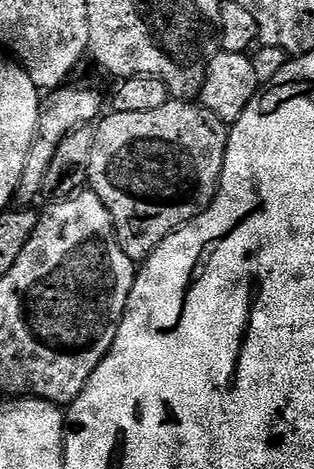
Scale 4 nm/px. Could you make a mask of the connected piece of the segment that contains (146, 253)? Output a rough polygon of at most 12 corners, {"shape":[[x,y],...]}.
{"shape":[[173,98],[95,125],[88,184],[143,262],[212,205],[229,125]]}

